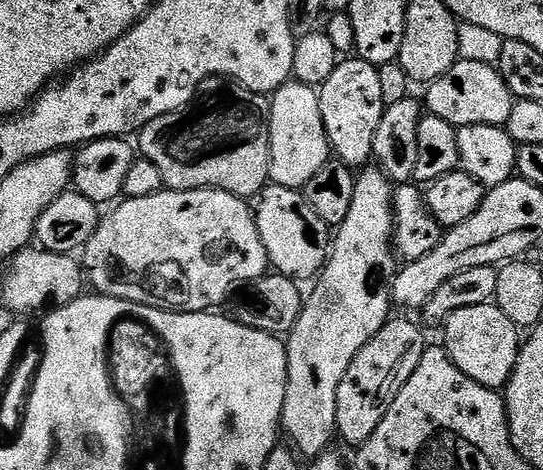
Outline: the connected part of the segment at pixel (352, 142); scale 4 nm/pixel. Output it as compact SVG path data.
M340 60L333 75L329 75L329 79L318 86L317 92L321 119L325 123L325 135L331 145L332 154L352 171L366 166L373 157L373 135L377 135L377 127L381 124L381 115L385 108L378 68L368 61Z

